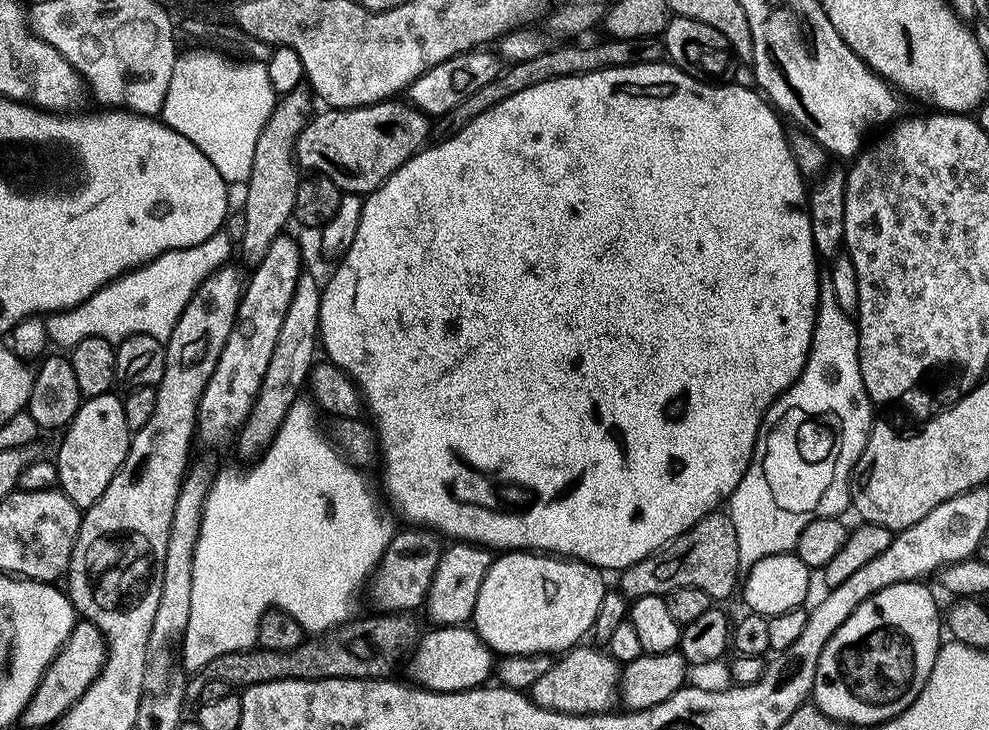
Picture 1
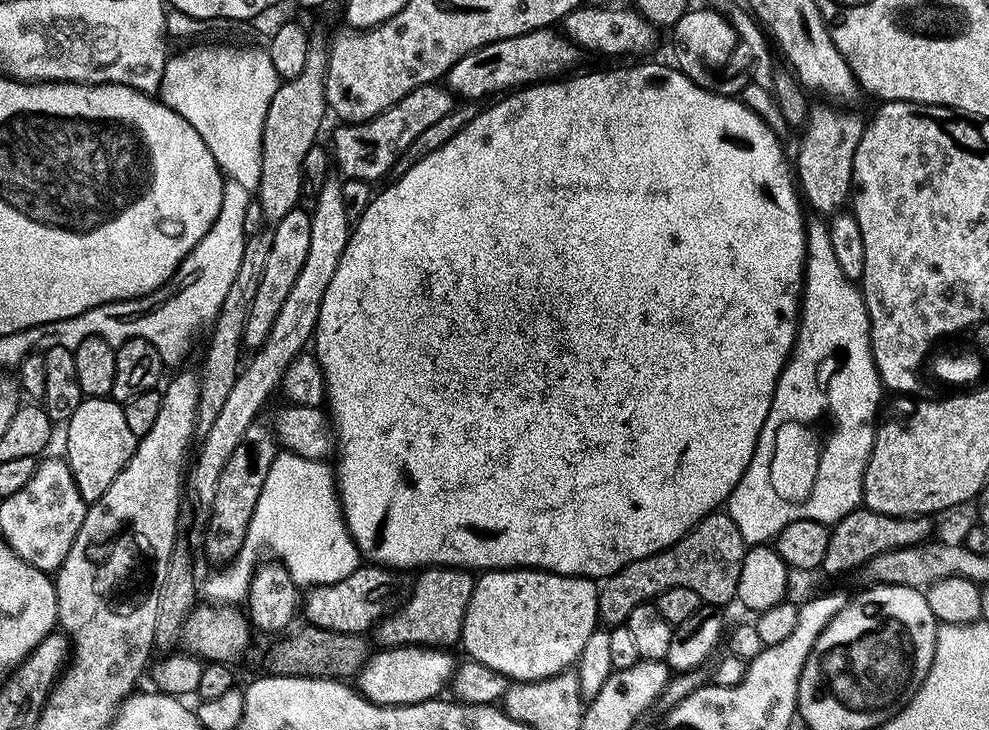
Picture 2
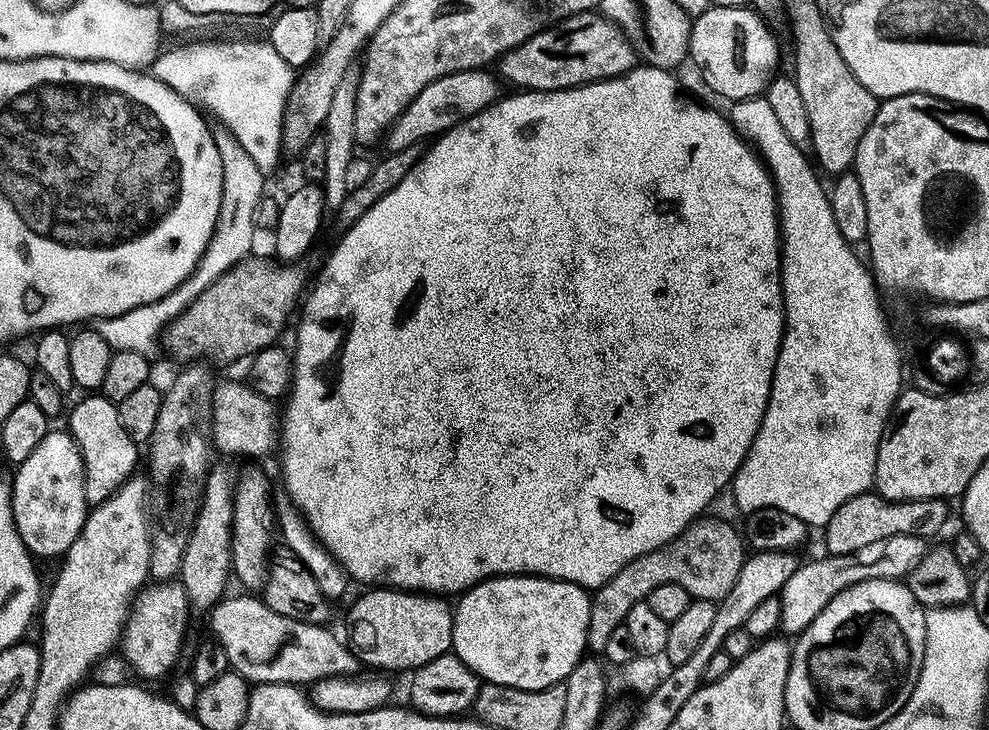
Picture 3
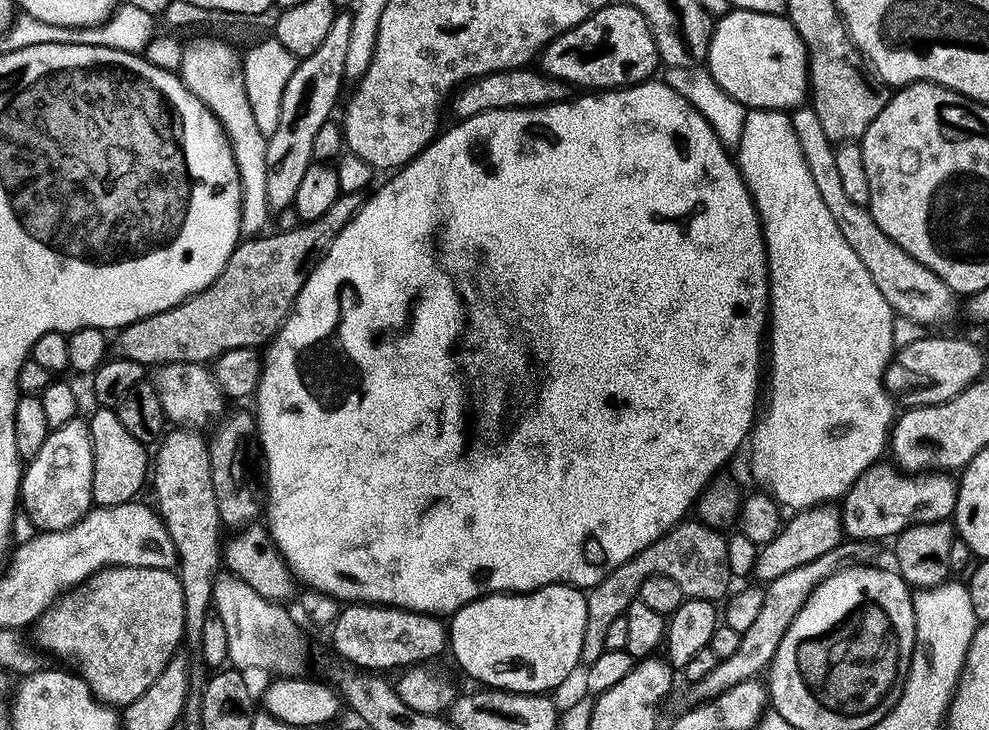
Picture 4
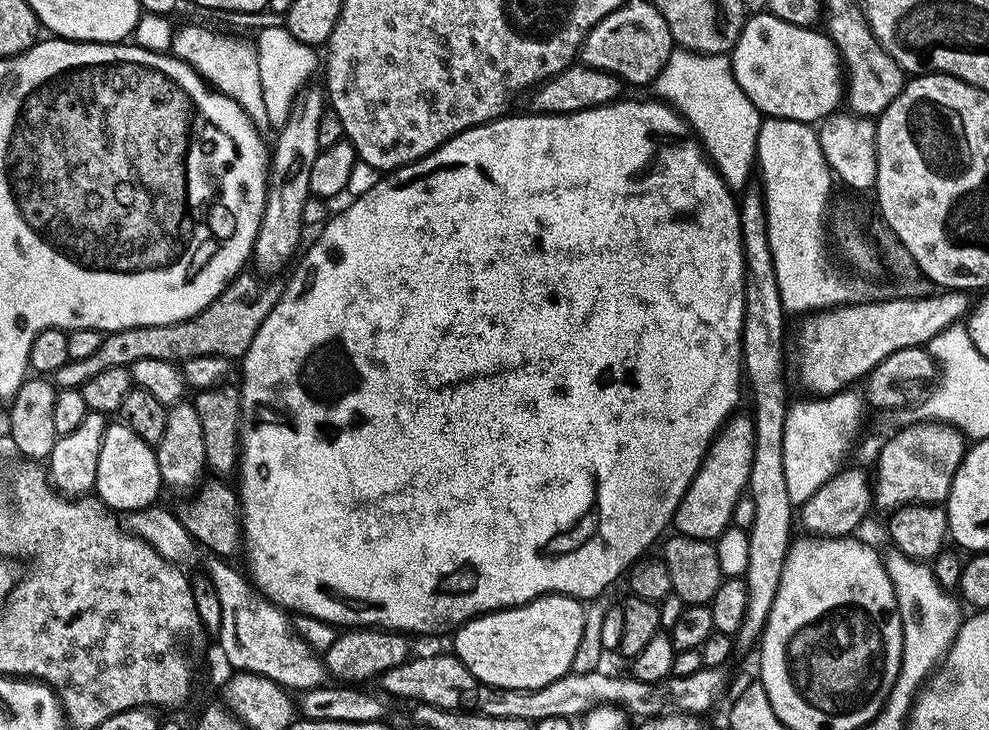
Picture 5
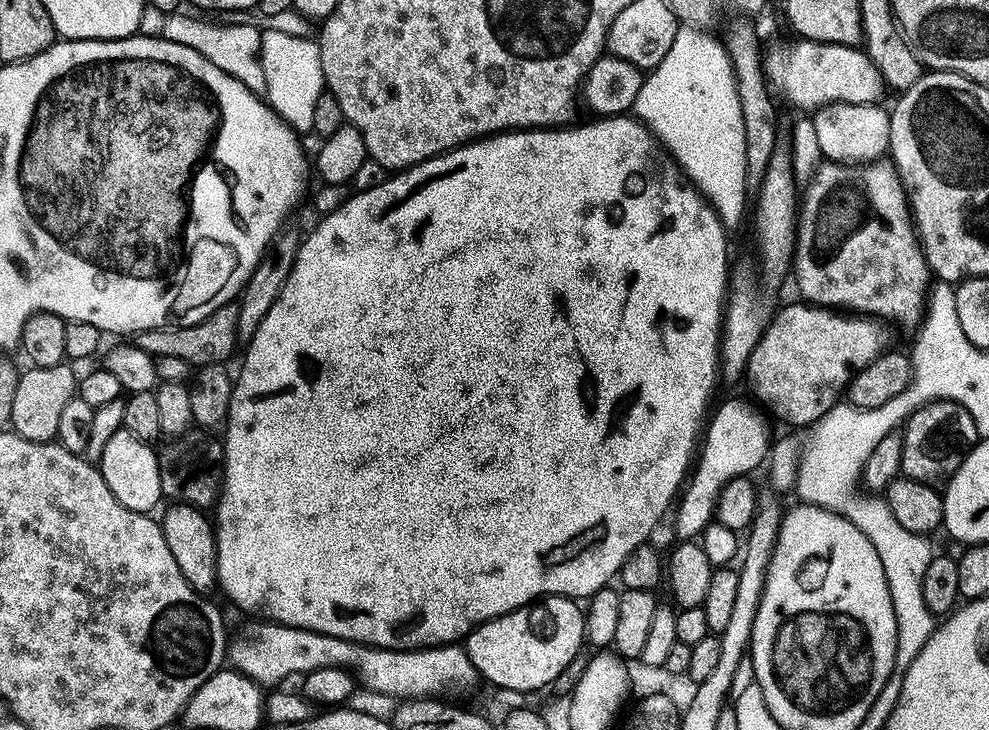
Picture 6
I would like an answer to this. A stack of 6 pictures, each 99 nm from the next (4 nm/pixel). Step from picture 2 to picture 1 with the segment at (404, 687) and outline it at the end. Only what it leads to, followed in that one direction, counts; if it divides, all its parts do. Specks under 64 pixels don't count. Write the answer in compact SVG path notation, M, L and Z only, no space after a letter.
M436 626L431 630L421 635L410 653L412 676L416 679L413 681L419 687L429 692L469 692L489 683L494 672L494 653L471 627Z

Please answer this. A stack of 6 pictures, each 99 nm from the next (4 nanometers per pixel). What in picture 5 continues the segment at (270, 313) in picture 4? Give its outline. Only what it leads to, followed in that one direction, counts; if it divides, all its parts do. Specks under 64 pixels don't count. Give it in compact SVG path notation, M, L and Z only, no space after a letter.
M245 270L228 283L222 294L218 294L218 298L214 298L214 302L206 306L206 310L191 316L188 320L166 326L154 326L147 335L138 328L124 328L120 332L107 333L102 346L98 346L95 354L90 354L90 358L75 361L75 383L85 384L103 368L131 366L147 356L173 362L183 362L190 358L198 358L200 355L243 357L250 342L254 342L254 334L258 334L258 326L262 326L266 314L270 314L270 310L276 304L277 289L274 290L263 282L268 283L259 275Z

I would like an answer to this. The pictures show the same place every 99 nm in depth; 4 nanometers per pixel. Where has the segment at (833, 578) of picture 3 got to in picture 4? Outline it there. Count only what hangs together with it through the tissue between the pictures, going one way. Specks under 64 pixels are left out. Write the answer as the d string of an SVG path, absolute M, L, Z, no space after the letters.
M848 540L840 543L834 550L830 550L830 554L822 554L822 558L814 558L814 562L806 562L806 566L798 566L786 574L781 574L779 578L767 581L764 588L762 614L758 614L758 619L750 626L750 630L743 632L738 650L734 650L730 658L719 661L719 664L714 666L714 670L710 670L698 683L699 699L707 702L713 696L728 691L738 682L759 677L771 664L778 650L778 642L782 642L782 634L786 634L790 622L794 622L798 610L802 610L812 591L839 568L850 568L857 564L871 565L875 561L872 559L876 556L876 548L877 545L871 540Z

